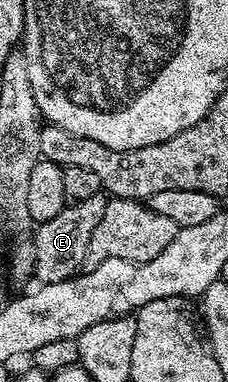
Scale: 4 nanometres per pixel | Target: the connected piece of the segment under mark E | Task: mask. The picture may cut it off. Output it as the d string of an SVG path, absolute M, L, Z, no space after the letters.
M100 194L93 198L85 198L85 202L67 204L61 210L61 214L57 214L57 218L49 218L49 222L40 224L34 229L35 276L40 281L68 280L84 267L93 230L97 230L97 222L101 222L101 214L105 214L107 201L108 197Z

